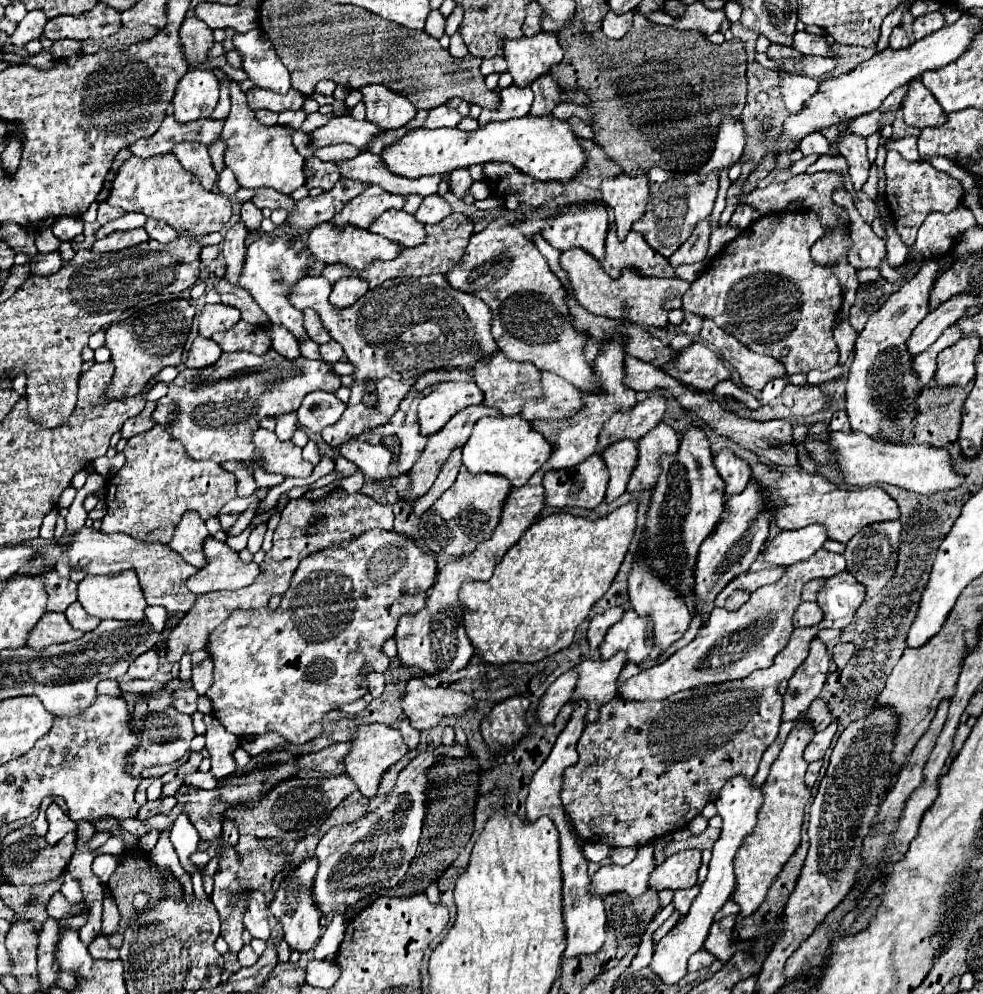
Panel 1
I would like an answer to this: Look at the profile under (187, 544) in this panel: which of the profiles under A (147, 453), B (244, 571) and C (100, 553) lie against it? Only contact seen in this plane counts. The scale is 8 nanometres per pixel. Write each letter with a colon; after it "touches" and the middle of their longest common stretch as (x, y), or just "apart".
A: touches (181, 519)
B: touches (204, 553)
C: touches (182, 557)

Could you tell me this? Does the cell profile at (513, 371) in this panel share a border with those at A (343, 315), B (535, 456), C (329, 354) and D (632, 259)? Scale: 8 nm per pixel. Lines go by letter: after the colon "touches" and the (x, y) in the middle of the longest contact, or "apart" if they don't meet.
A: touches (484, 361)
B: touches (510, 414)
C: apart
D: apart

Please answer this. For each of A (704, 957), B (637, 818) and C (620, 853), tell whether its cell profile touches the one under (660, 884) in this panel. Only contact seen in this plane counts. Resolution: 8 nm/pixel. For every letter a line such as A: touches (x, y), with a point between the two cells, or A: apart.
A: apart
B: apart
C: apart

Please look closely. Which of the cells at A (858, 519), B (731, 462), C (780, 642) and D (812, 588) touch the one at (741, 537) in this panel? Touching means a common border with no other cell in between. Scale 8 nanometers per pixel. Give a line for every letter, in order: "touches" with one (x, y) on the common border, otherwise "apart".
A: touches (765, 503)
B: touches (739, 492)
C: touches (709, 615)
D: apart

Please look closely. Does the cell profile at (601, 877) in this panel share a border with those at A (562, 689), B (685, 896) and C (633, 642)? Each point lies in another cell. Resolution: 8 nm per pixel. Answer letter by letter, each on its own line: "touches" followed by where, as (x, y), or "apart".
A: apart
B: apart
C: apart

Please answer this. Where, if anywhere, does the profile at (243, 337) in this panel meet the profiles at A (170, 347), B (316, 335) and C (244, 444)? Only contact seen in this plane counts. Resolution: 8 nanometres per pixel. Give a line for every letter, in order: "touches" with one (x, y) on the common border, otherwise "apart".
A: apart
B: apart
C: touches (247, 351)

